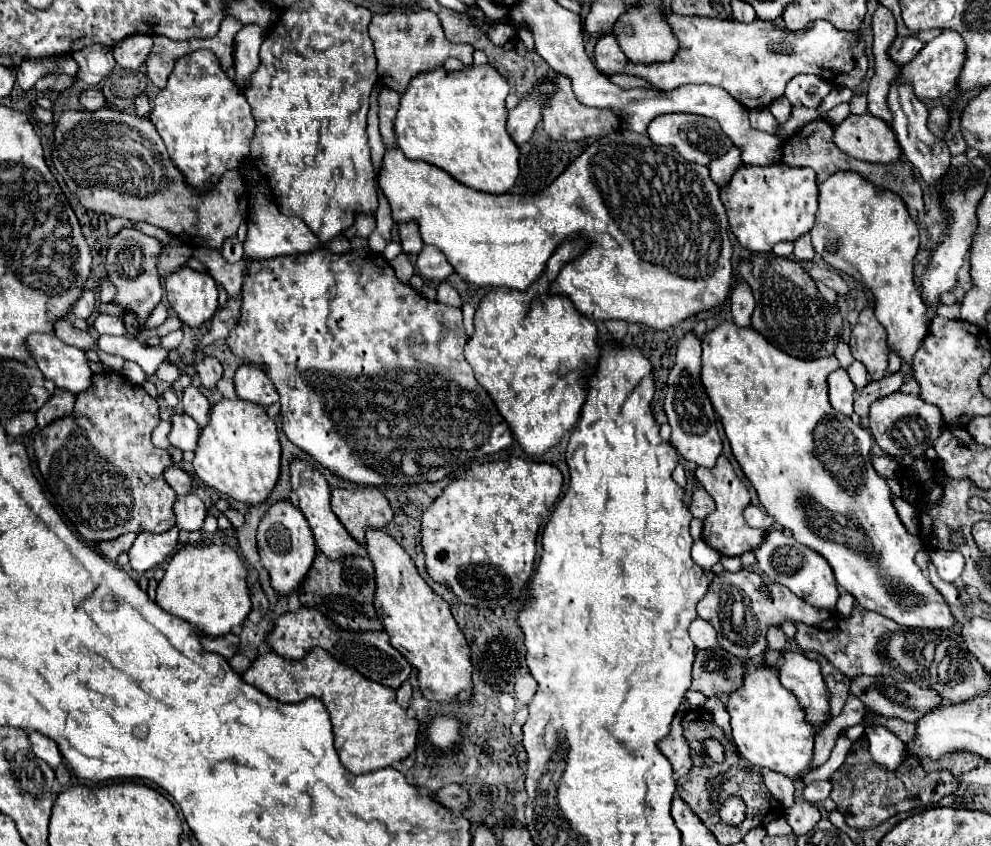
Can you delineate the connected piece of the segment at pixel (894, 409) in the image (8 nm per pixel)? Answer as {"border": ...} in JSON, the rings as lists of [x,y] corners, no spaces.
{"border":[[[893,392],[891,396],[877,400],[869,412],[869,430],[875,442],[885,454],[893,458],[903,458],[907,454],[913,458],[923,456],[925,450],[933,446],[933,442],[939,438],[943,426],[945,426],[943,414],[937,406],[925,402],[919,396],[911,396],[903,392]]]}

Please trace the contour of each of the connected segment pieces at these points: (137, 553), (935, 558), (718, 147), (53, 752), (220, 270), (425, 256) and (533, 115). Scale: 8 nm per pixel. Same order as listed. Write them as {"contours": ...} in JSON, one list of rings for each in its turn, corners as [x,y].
{"contours":[[[[177,528],[163,534],[151,534],[145,530],[141,534],[137,532],[137,538],[129,550],[131,568],[143,574],[165,562],[177,546],[177,532],[179,532]]],[[[929,550],[929,558],[945,582],[955,582],[963,572],[963,556],[957,550]]],[[[663,114],[663,116],[657,116],[649,124],[647,134],[655,144],[671,146],[683,158],[687,158],[689,162],[697,162],[697,164],[705,164],[705,166],[709,166],[711,160],[727,154],[733,146],[729,142],[729,138],[725,138],[725,132],[721,130],[721,126],[717,126],[717,120],[705,118],[705,116],[693,116],[693,114]]],[[[29,732],[29,742],[31,742],[31,748],[35,752],[37,758],[45,760],[53,770],[63,762],[61,758],[61,752],[57,750],[57,744],[49,738],[45,738],[43,734],[37,734],[37,732]]],[[[197,248],[195,256],[209,268],[209,274],[213,276],[213,280],[225,286],[229,296],[235,296],[241,292],[243,278],[247,274],[245,260],[229,264],[217,250],[209,250],[209,248]]],[[[425,246],[417,258],[417,270],[425,278],[441,282],[453,272],[453,266],[447,262],[445,254],[439,248]]],[[[541,86],[541,90],[537,90],[537,94],[533,94],[533,98],[521,100],[521,104],[509,112],[507,130],[517,146],[525,144],[533,136],[533,130],[539,124],[541,102],[545,102],[545,94],[549,94],[549,92],[545,90],[545,86]]]]}

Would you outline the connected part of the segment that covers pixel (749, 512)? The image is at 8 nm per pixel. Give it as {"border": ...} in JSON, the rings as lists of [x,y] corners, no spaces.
{"border":[[[749,504],[745,510],[743,510],[743,516],[745,516],[745,522],[751,526],[751,528],[761,528],[761,530],[769,530],[773,526],[773,518],[769,518],[767,512],[759,510],[757,506]]]}

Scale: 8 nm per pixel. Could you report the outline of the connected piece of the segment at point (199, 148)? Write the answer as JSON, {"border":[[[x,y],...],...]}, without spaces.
{"border":[[[197,50],[175,62],[175,70],[163,90],[153,100],[149,120],[163,138],[169,156],[199,192],[213,188],[221,174],[233,170],[249,154],[255,122],[243,90],[227,78],[217,56],[209,50]]]}

